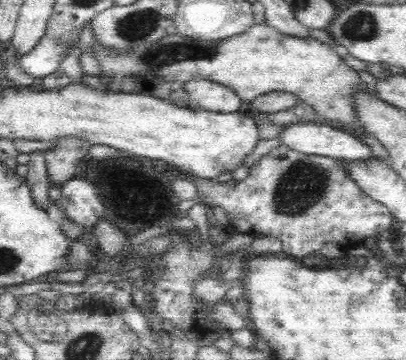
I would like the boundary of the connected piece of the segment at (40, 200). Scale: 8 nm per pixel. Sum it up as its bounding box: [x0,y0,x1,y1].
[25,151,50,209]

